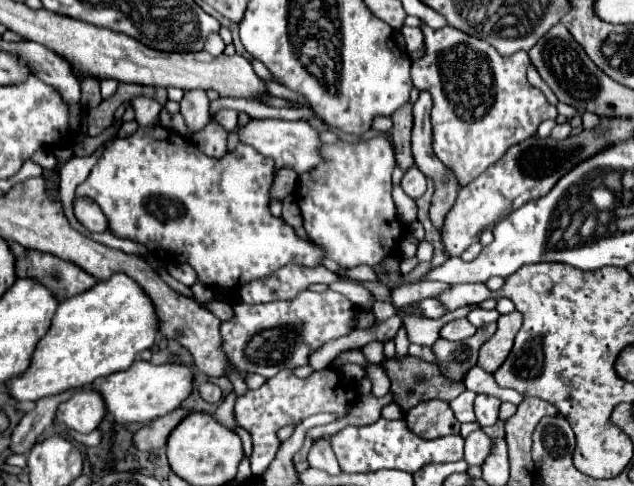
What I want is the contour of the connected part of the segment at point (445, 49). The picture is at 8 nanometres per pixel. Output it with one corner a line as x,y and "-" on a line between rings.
422,24
426,38
426,56
412,64
412,82
420,90
428,90
434,100
432,108
432,150
434,154
456,174
460,186
470,184
488,166
498,162
504,152
530,136
536,134
542,120
554,120
558,116
556,106
552,106
540,88
534,88
526,80
526,68
532,64
526,52
516,52
512,56
500,56
488,42
468,36
452,26
432,30

